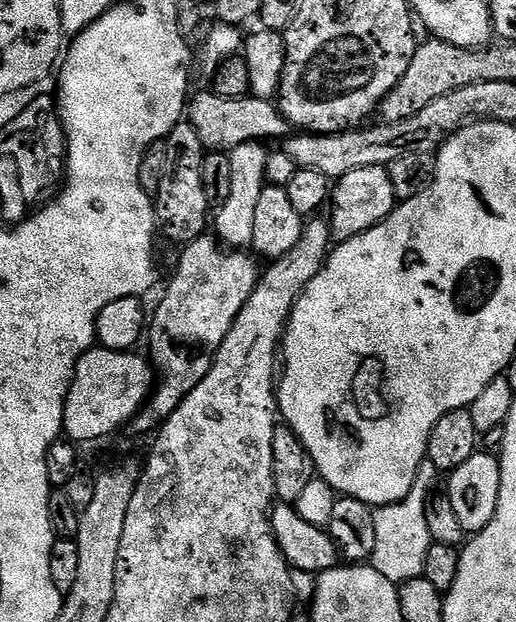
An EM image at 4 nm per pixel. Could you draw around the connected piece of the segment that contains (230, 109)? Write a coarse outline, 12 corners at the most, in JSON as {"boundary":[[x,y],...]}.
{"boundary":[[251,94],[194,96],[186,120],[205,149],[280,142],[288,119]]}

